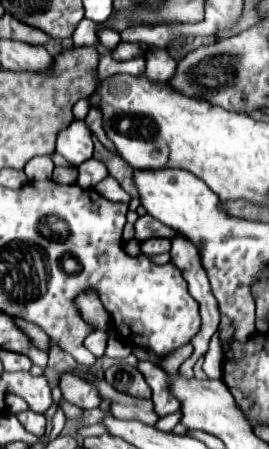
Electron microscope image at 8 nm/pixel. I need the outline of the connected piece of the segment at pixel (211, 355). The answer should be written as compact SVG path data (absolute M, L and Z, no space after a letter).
M217 330L215 338L211 338L209 342L209 350L203 362L203 372L207 374L207 378L221 378L221 366L223 366L223 348L221 348L219 330Z

